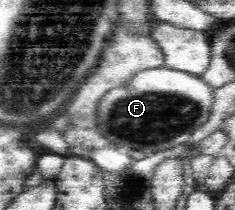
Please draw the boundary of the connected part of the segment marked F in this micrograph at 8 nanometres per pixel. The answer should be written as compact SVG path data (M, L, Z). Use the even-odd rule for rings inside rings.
M165 66L136 72L127 84L111 88L99 102L104 142L129 142L131 148L143 150L146 155L186 143L193 131L208 121L214 89L202 75Z

